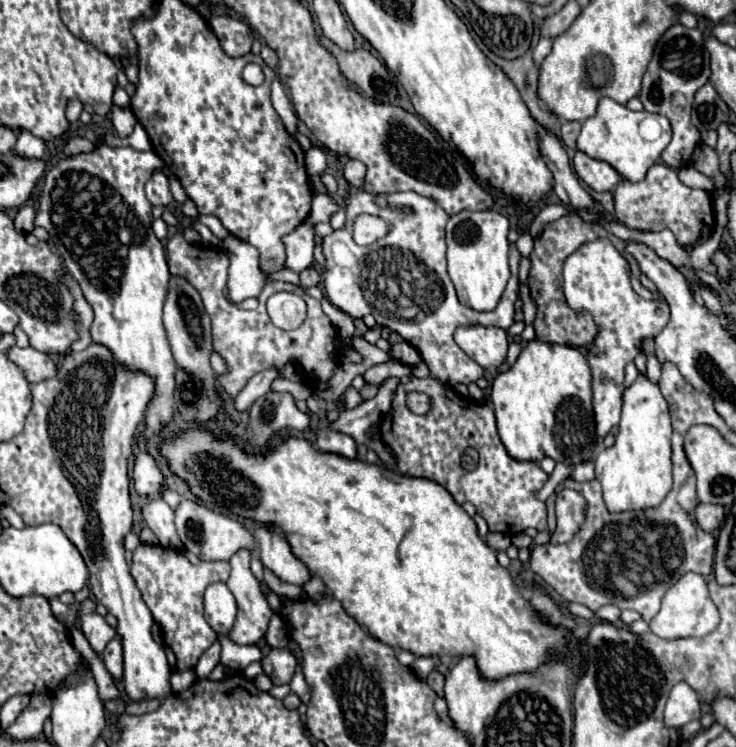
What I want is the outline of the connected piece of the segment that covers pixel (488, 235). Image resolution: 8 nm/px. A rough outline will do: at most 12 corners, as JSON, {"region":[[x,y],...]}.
{"region":[[458,212],[446,226],[458,300],[496,308],[508,280],[508,218]]}

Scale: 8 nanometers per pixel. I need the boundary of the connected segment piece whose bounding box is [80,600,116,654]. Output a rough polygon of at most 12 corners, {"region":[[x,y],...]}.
{"region":[[92,600],[84,604],[80,628],[94,652],[102,654],[116,636],[102,616],[92,612]]}

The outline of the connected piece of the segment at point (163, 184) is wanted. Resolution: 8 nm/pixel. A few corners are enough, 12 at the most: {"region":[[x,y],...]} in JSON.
{"region":[[154,172],[146,184],[146,198],[156,206],[172,202],[164,172]]}

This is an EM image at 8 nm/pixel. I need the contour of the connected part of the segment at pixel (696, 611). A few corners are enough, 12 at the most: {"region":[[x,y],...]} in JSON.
{"region":[[700,574],[662,598],[650,630],[664,640],[706,636],[718,610]]}

